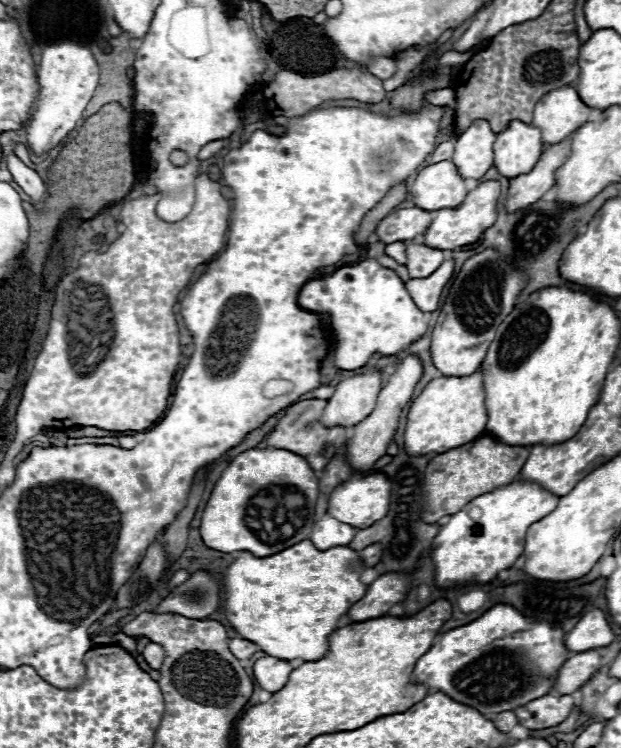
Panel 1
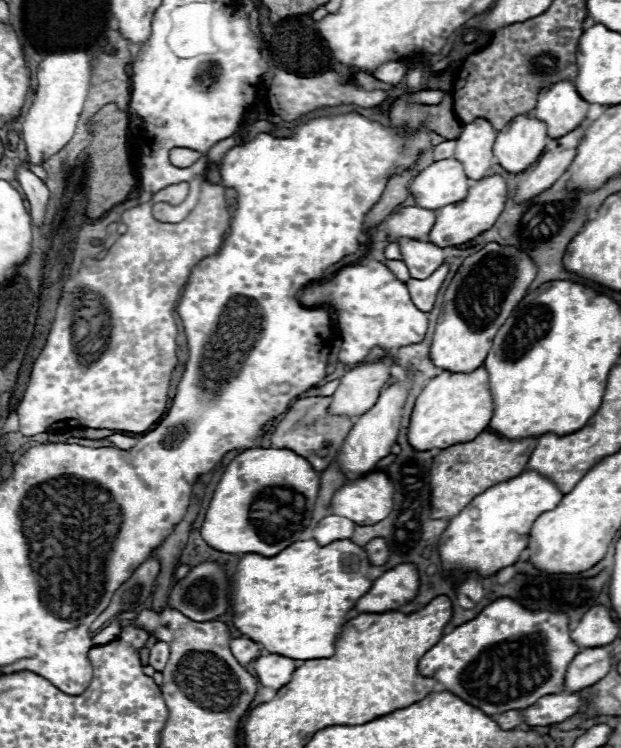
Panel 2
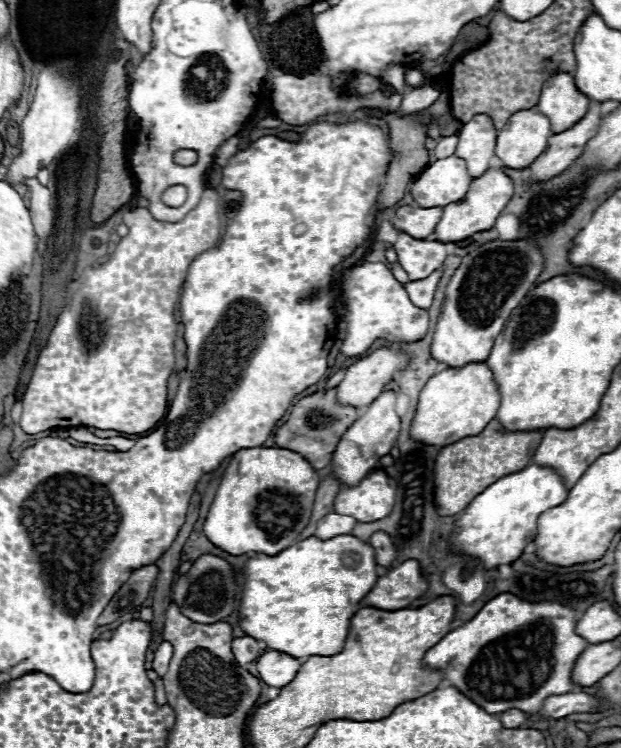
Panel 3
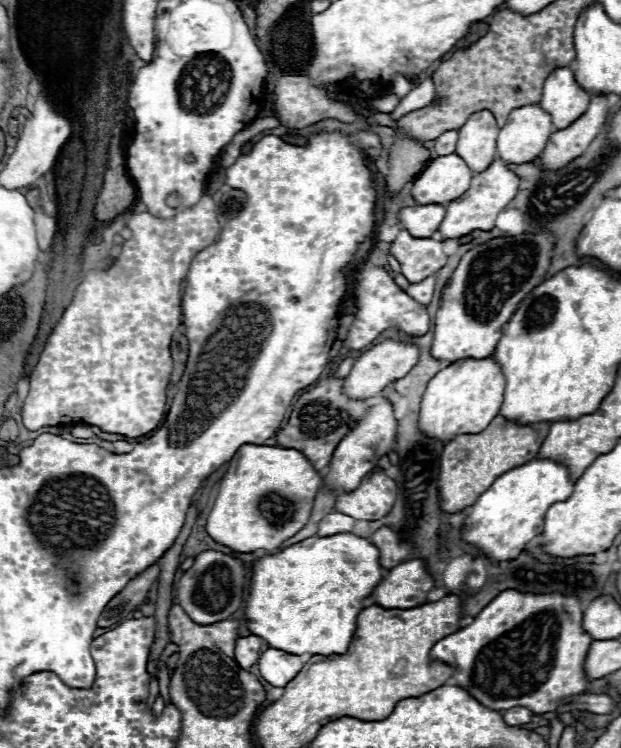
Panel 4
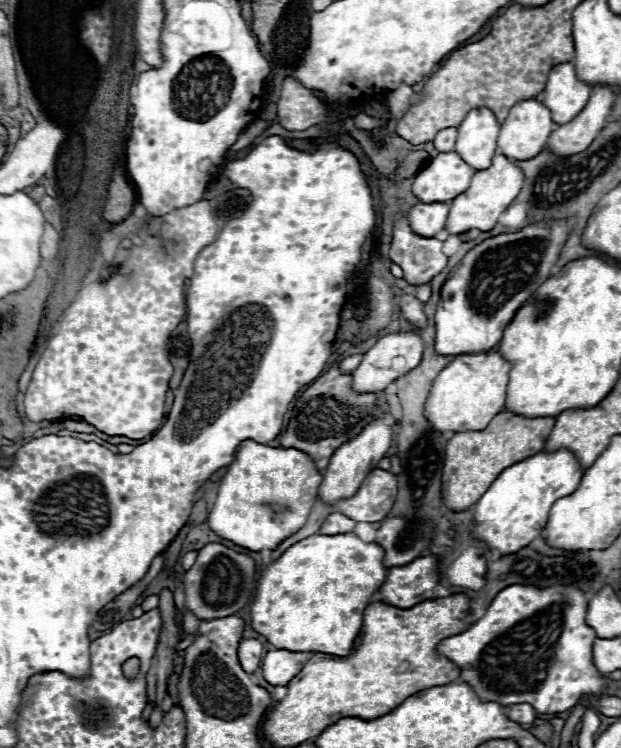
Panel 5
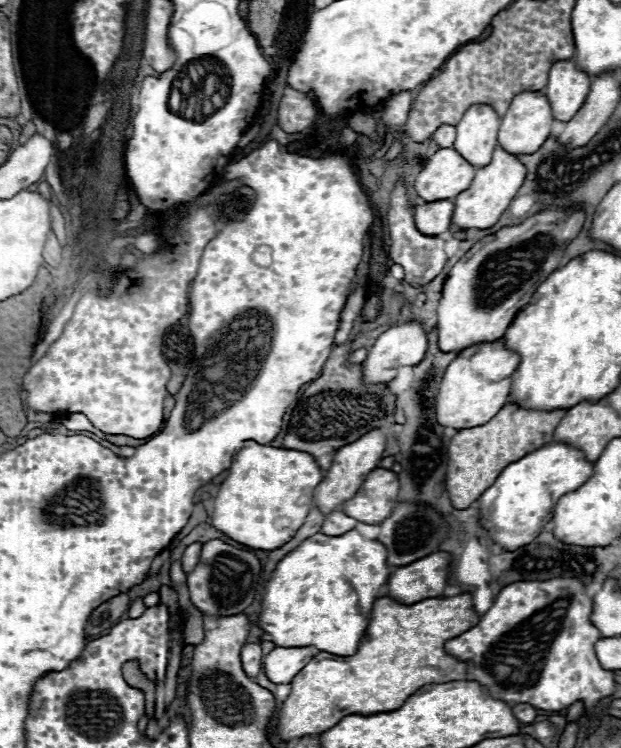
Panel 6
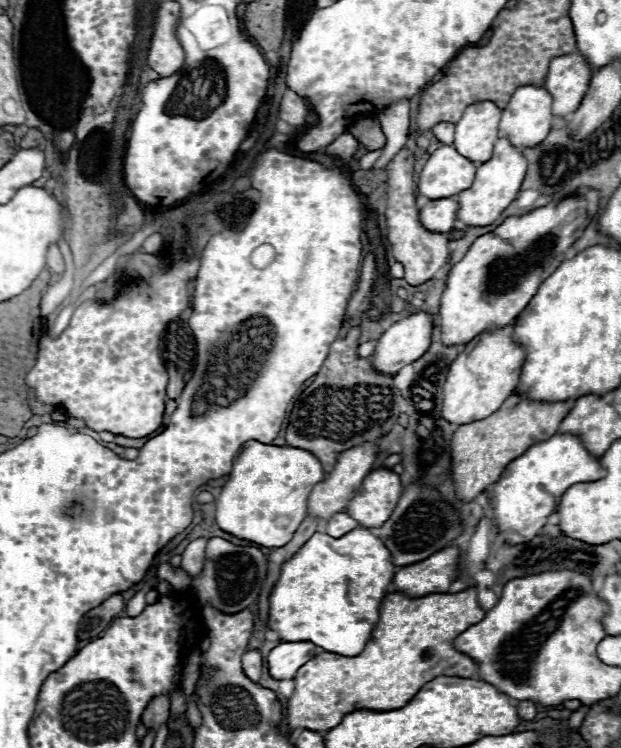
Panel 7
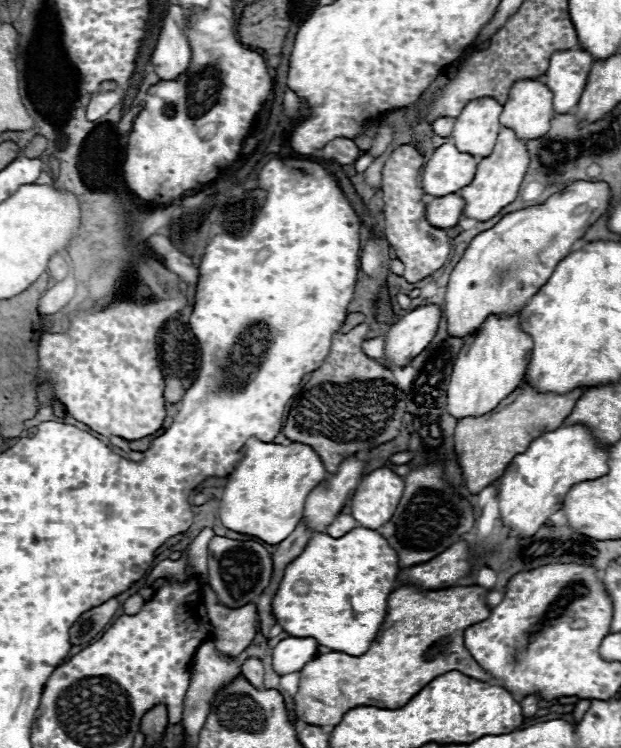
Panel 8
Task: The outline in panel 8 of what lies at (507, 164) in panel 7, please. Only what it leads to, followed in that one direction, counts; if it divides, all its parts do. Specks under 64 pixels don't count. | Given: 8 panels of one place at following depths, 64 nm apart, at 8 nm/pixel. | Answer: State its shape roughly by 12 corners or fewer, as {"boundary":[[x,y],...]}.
{"boundary":[[504,128],[458,192],[464,216],[494,218],[526,174],[526,142]]}

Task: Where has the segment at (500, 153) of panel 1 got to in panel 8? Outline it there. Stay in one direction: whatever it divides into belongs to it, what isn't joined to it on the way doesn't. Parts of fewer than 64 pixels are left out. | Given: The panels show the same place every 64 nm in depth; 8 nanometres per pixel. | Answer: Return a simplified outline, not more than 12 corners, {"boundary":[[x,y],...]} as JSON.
{"boundary":[[518,80],[500,124],[518,140],[546,136],[552,92],[540,80]]}

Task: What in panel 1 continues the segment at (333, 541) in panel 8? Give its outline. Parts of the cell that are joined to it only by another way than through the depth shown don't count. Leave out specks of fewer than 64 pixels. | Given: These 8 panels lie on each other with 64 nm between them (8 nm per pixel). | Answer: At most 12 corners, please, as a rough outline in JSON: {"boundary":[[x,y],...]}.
{"boundary":[[356,550],[242,552],[224,616],[280,660],[318,660],[362,598]]}

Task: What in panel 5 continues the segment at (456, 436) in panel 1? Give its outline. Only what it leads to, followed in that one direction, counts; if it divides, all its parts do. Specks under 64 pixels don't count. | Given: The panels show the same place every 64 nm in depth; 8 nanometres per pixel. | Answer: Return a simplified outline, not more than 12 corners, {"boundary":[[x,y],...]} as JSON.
{"boundary":[[456,356],[432,382],[438,432],[484,430],[504,408],[510,364]]}

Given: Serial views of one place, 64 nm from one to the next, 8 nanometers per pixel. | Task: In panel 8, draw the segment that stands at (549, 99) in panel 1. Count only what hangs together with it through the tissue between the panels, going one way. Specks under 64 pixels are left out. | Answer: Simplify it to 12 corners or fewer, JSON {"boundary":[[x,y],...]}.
{"boundary":[[584,50],[552,54],[544,84],[556,114],[574,110],[592,56]]}

